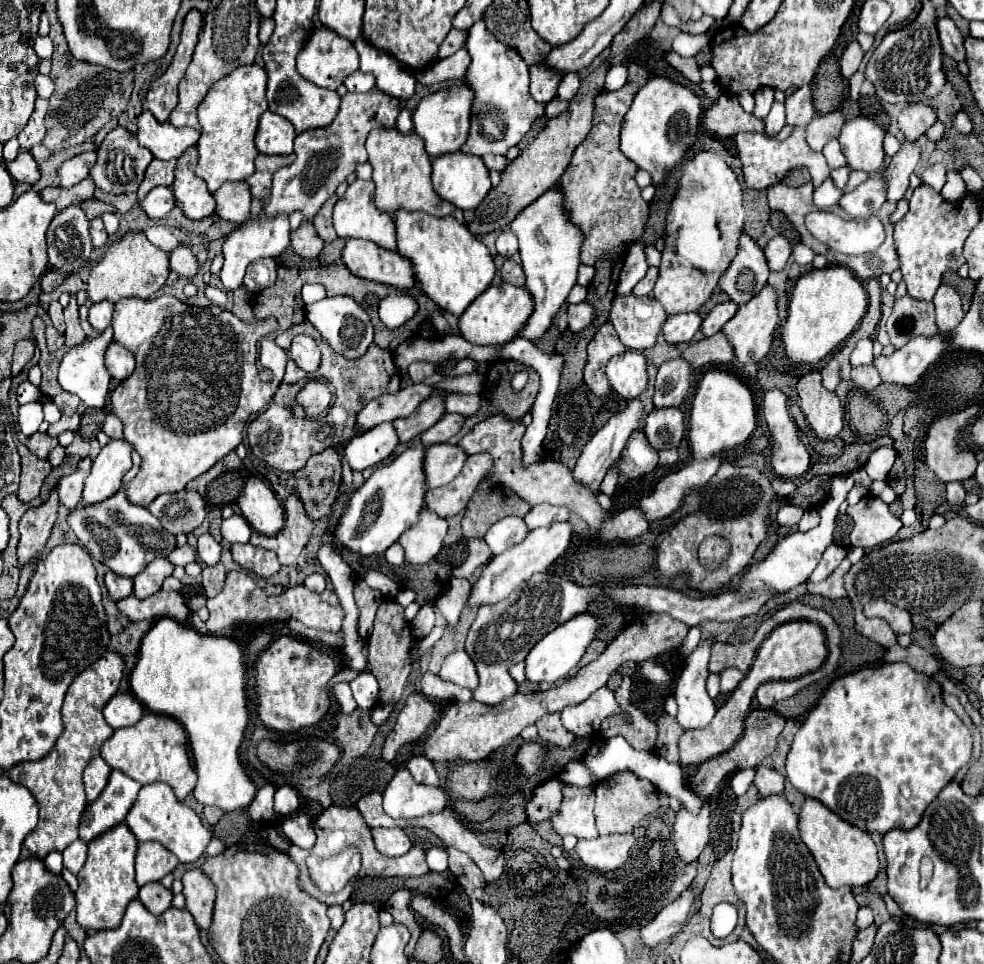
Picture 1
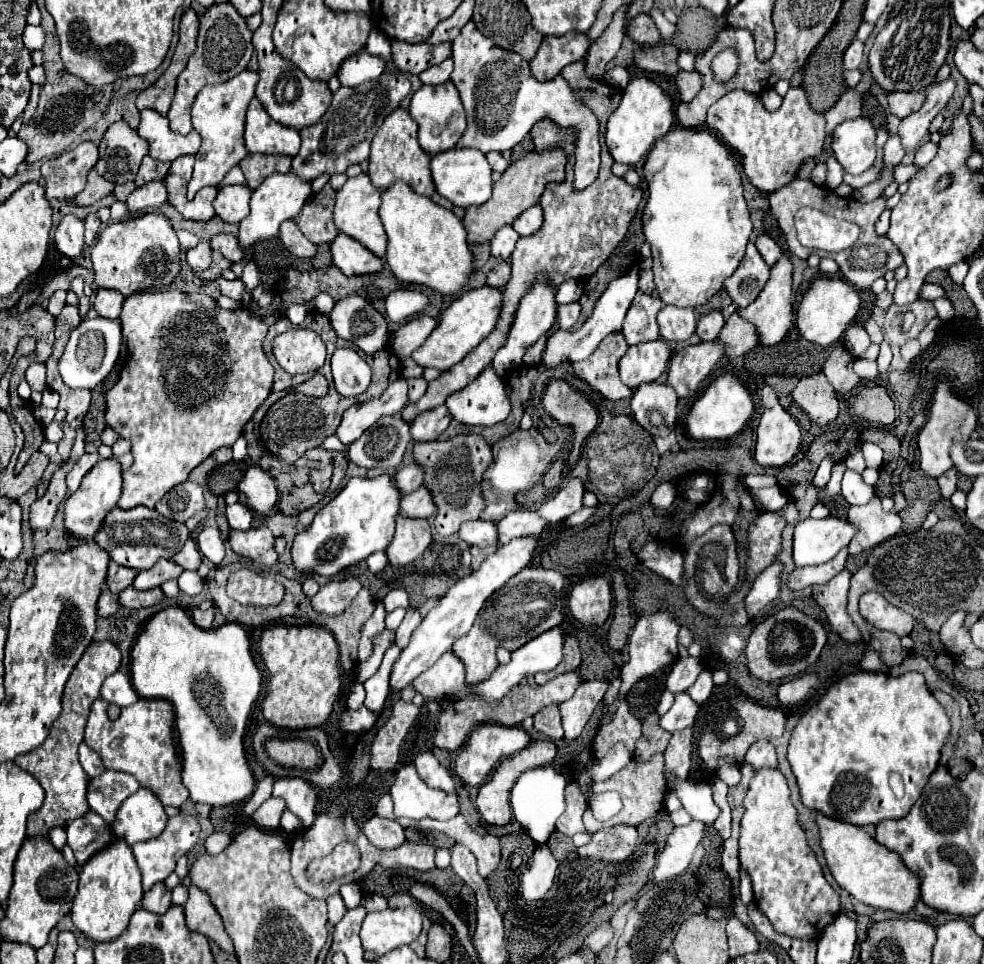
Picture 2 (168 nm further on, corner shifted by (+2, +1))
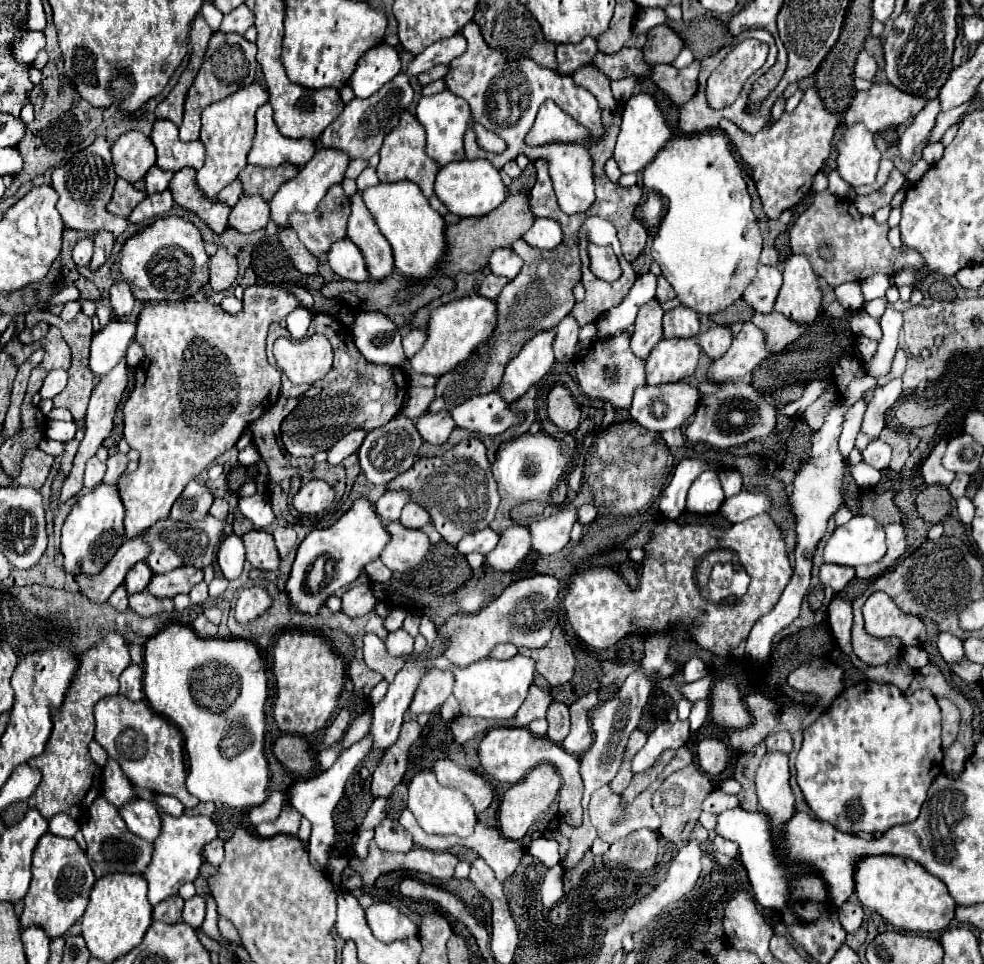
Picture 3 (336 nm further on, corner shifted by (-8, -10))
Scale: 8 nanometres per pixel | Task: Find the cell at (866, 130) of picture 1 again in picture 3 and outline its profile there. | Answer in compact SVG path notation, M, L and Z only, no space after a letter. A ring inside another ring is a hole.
M864 125L846 129L838 143L838 173L852 187L872 185L876 181L880 151L876 149L876 135Z

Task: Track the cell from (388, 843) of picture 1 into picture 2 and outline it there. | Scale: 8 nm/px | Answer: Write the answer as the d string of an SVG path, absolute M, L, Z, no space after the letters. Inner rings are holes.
M380 816L366 820L362 824L362 832L378 848L396 848L404 842L404 828L396 820L386 820Z

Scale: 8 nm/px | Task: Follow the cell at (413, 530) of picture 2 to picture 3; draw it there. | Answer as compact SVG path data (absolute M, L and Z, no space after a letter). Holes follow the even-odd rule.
M394 521L388 525L388 533L392 535L392 541L384 547L380 559L392 571L406 573L418 567L430 553L430 539L424 531L406 529L402 523Z

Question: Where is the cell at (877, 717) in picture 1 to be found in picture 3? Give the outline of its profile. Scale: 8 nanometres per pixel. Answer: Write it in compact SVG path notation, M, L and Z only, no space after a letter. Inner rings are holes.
M866 681L842 691L828 711L804 731L796 759L796 779L814 815L850 835L884 833L894 825L912 823L920 815L928 787L942 771L940 719L940 707L928 689L908 697L896 685Z

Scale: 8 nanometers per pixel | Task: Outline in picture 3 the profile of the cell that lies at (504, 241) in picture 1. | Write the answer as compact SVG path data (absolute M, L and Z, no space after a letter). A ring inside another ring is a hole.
M504 247L504 249L496 249L490 257L490 271L494 275L502 275L502 277L508 277L508 279L514 279L520 269L522 269L522 259L518 259L516 251L510 249L510 247Z

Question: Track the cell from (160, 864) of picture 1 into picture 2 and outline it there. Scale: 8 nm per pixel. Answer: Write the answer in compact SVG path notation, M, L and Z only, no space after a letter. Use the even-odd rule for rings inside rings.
M180 812L178 816L170 816L168 818L168 824L166 824L164 832L158 838L132 846L134 858L136 858L138 868L142 872L142 888L144 890L150 890L152 884L156 884L156 882L164 882L168 878L168 874L174 872L178 858L188 854L194 848L194 844L198 842L198 832L200 832L198 818L190 816L186 812Z

